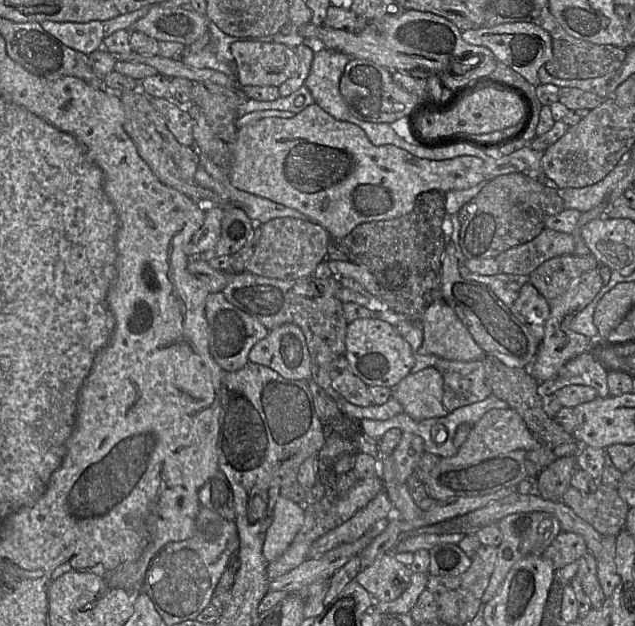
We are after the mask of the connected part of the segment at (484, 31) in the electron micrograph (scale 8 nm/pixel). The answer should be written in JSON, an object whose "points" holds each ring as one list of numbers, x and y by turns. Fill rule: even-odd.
{"points":[[512,22,493,27,480,27,462,31,462,39,476,46,488,48,496,60,509,66,533,86,540,85,538,70,552,59,553,48,550,34,531,22]]}

